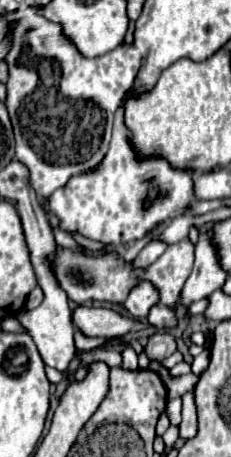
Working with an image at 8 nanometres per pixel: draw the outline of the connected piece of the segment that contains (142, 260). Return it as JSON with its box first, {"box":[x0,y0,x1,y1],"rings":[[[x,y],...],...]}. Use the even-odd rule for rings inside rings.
{"box":[134,240,168,268],"rings":[[[154,240],[154,242],[150,242],[148,246],[144,246],[142,248],[142,252],[134,258],[134,266],[138,266],[138,268],[146,268],[146,266],[150,266],[164,250],[168,248],[168,244],[166,242],[162,242],[162,240]]]}

